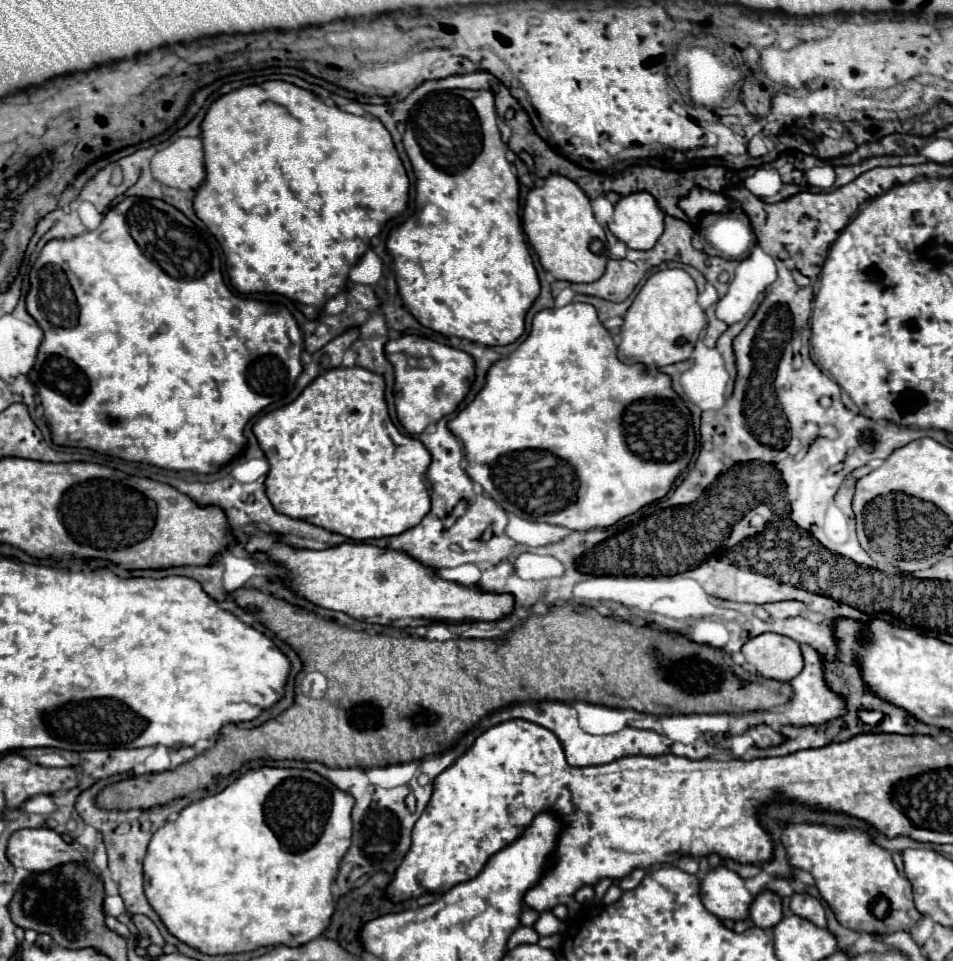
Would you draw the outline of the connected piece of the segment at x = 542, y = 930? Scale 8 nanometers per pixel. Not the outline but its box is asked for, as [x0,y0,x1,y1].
[534,911,564,937]

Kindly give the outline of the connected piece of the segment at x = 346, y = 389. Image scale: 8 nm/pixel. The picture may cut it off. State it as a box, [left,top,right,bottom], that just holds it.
[252,367,431,541]

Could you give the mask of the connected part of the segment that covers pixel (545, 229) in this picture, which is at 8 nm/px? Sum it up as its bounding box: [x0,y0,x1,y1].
[522,175,608,283]

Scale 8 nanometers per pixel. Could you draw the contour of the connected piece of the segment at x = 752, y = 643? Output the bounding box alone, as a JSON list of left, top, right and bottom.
[742,633,802,681]

